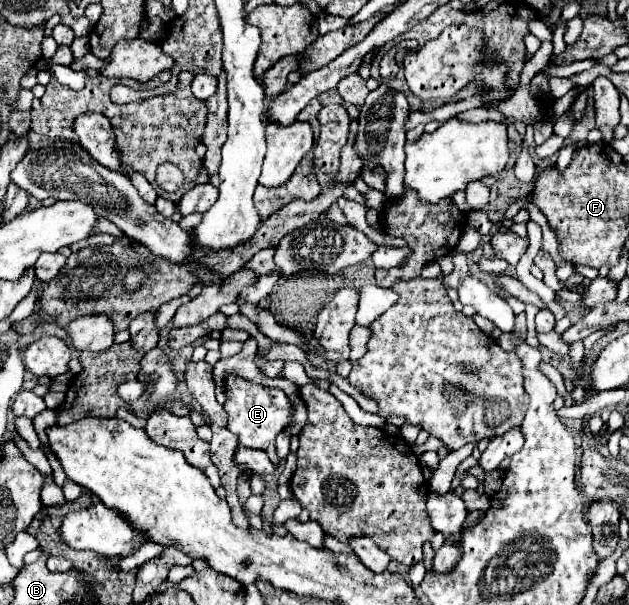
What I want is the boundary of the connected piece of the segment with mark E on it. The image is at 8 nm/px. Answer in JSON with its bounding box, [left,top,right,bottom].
[223,375,291,465]

